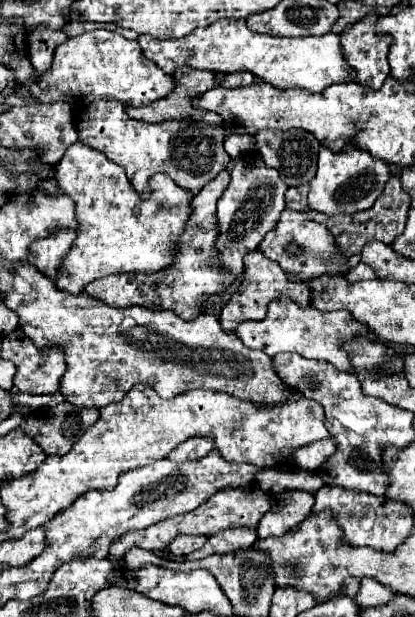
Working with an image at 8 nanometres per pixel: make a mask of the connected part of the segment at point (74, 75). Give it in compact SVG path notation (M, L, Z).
M91 30L59 44L53 66L47 74L35 74L23 88L27 88L39 102L89 104L99 98L111 98L127 106L147 106L159 98L165 98L173 90L173 84L173 76L165 74L155 62L145 58L137 40L127 40L109 30Z

